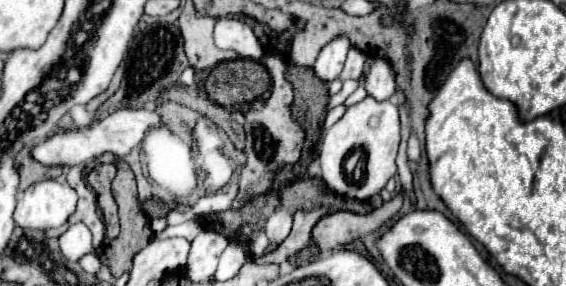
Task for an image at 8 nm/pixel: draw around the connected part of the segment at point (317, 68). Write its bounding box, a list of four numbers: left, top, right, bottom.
[313,35,351,81]

